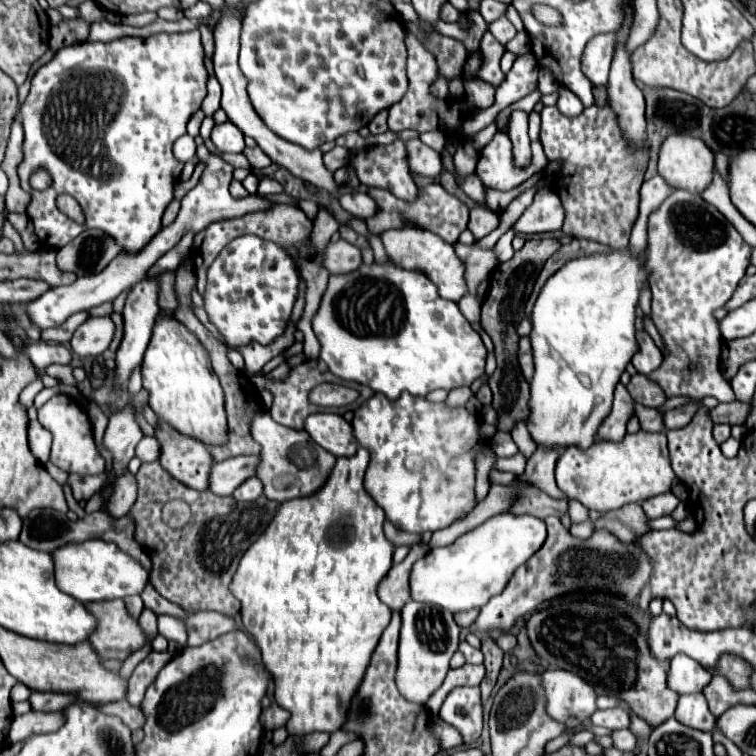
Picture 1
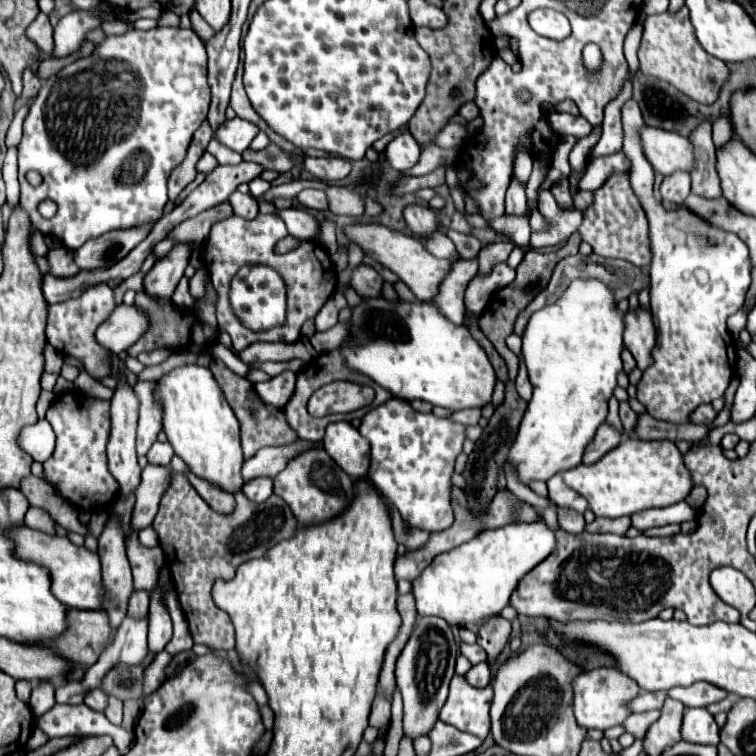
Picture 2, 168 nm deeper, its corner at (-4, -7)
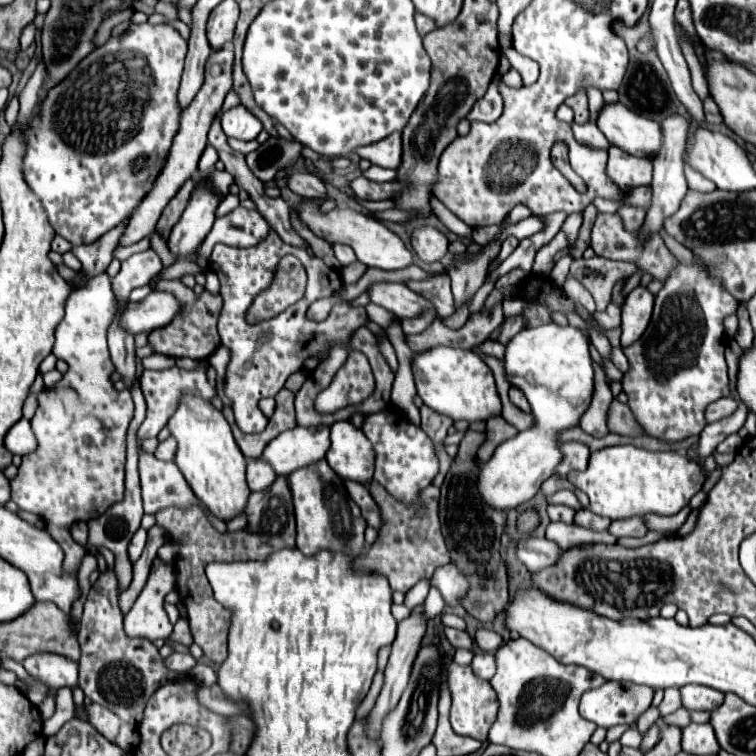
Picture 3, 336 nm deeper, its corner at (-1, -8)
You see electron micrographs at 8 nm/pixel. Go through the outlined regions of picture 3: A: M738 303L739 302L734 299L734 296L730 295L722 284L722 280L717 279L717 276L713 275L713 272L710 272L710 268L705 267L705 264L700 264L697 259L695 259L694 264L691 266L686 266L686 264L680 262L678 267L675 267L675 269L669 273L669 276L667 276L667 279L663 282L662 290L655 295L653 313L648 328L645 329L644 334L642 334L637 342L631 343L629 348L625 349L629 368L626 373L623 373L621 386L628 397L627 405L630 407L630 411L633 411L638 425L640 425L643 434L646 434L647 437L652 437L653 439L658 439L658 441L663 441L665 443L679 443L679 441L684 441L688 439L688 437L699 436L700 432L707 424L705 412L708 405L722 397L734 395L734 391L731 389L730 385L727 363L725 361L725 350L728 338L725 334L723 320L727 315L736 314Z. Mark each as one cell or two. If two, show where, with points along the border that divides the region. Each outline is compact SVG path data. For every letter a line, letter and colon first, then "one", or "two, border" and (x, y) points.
A: one

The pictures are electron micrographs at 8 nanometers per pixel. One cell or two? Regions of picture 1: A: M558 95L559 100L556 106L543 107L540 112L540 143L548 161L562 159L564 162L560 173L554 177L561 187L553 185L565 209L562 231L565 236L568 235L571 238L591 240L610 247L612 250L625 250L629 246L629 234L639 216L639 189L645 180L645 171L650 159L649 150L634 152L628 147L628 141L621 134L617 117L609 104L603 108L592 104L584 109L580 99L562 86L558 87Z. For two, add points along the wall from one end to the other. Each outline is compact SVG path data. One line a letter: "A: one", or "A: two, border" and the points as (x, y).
A: two, border (556, 106), (561, 113), (569, 117), (575, 117), (584, 110)

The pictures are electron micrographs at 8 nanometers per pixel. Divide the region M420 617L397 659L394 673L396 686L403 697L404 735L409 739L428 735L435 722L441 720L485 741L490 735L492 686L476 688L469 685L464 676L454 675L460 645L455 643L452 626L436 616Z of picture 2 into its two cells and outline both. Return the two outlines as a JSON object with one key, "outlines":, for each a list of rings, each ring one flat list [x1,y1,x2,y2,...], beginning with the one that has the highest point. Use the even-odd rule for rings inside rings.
{"outlines":[[[420,616,407,644,396,662,396,686,403,697,403,732,407,738,417,738,433,729,440,710,448,698,450,682,454,678,460,645,455,643,451,625,436,616]],[[454,675,438,720,485,741,490,735,490,707,493,698,491,685,476,688,469,685,464,676]]]}

